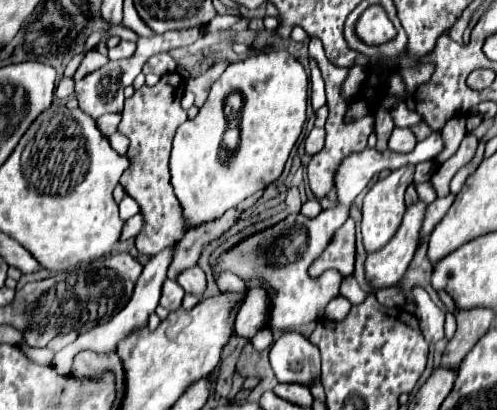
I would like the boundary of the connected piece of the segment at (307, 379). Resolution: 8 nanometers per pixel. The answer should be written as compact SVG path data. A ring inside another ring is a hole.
M285 331L271 347L271 367L279 383L313 385L321 379L319 349L297 331Z

